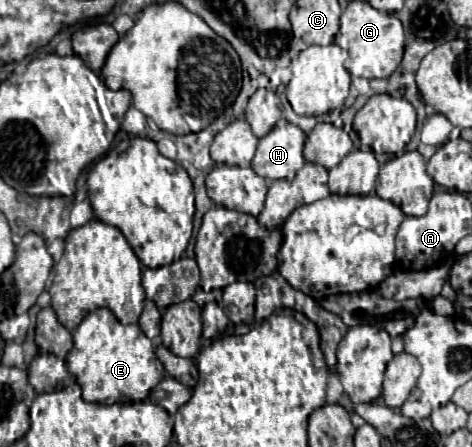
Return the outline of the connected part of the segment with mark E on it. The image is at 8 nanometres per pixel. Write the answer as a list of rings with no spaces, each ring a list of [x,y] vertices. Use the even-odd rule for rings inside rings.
[[[108,308],[90,312],[74,332],[74,348],[66,356],[68,372],[82,388],[86,402],[136,402],[144,400],[162,380],[165,371],[154,354],[154,344],[138,324],[120,324]]]

